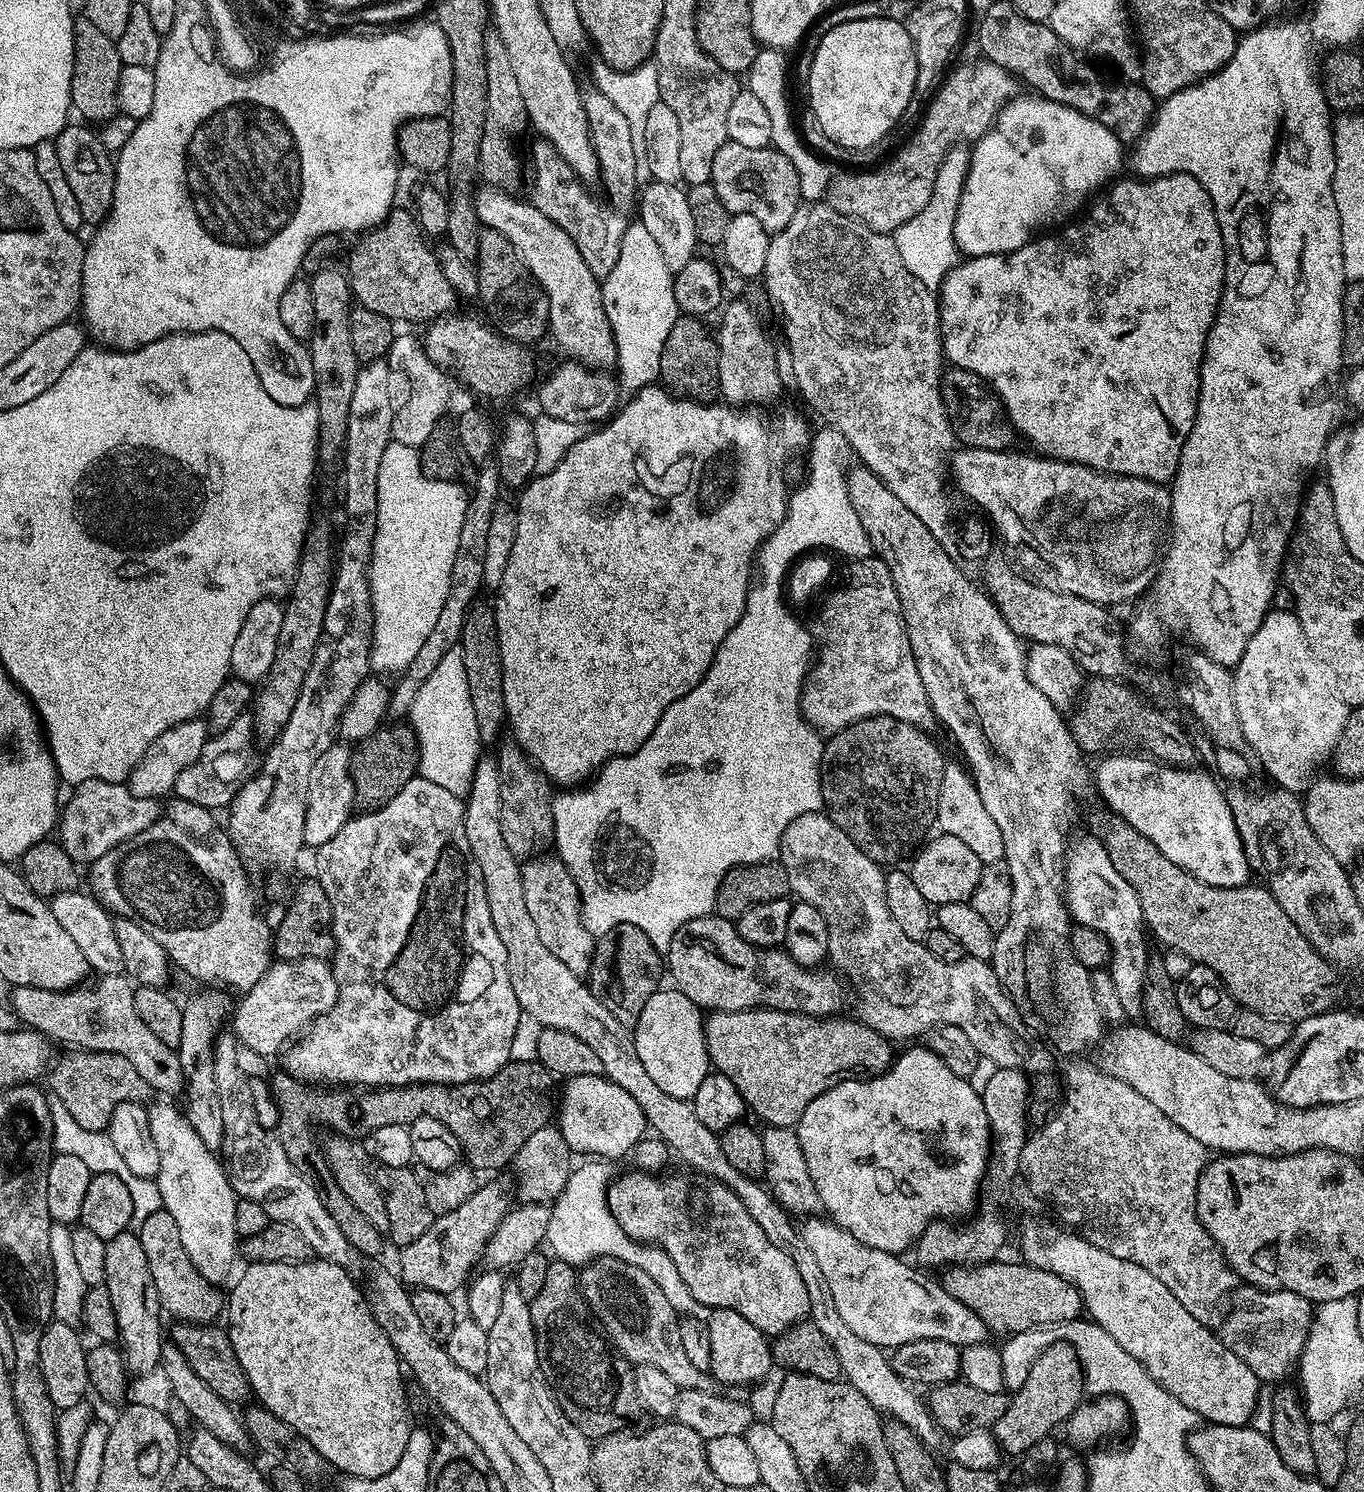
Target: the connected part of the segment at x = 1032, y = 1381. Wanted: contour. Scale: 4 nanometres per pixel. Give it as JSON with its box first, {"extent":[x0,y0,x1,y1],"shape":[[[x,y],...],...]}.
{"extent":[990,1341,1086,1458],"shape":[[[1062,1341],[1046,1347],[1046,1350],[1043,1350],[1036,1361],[1029,1363],[1025,1382],[1019,1389],[1011,1393],[1007,1410],[990,1429],[999,1451],[1004,1454],[1009,1452],[1010,1455],[1020,1458],[1023,1457],[1025,1452],[1031,1450],[1039,1440],[1049,1439],[1053,1435],[1052,1431],[1059,1424],[1061,1427],[1071,1416],[1072,1411],[1080,1407],[1082,1403],[1080,1395],[1086,1390],[1085,1375],[1085,1369],[1082,1367],[1078,1354],[1075,1353],[1074,1346]]]}

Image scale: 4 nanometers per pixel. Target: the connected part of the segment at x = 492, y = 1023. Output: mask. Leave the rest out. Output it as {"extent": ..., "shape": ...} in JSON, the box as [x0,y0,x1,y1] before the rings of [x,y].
{"extent":[283,774,522,1089],"shape":[[[417,774],[406,782],[406,786],[390,802],[386,802],[381,808],[365,811],[362,815],[365,816],[353,815],[346,826],[342,826],[342,830],[338,830],[338,834],[334,834],[334,838],[330,838],[330,842],[326,842],[318,850],[317,856],[320,857],[316,860],[315,875],[326,890],[326,898],[330,898],[332,936],[336,940],[336,951],[330,963],[332,973],[336,976],[338,994],[334,1006],[316,1017],[303,1035],[283,1053],[283,1071],[297,1076],[299,1080],[315,1082],[320,1086],[359,1086],[361,1089],[404,1087],[418,1083],[455,1085],[498,1074],[513,1059],[512,1043],[520,1028],[522,1009],[514,994],[514,986],[510,986],[506,946],[502,946],[502,938],[498,938],[494,930],[482,874],[478,870],[478,862],[474,862],[470,841],[466,838],[464,800],[438,786],[438,782],[430,782]]]}

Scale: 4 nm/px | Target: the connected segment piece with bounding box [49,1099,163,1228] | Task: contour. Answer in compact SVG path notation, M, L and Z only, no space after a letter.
M53 1099L49 1103L49 1115L50 1138L53 1149L56 1148L54 1150L57 1153L73 1154L74 1157L81 1158L93 1175L100 1172L112 1173L116 1177L126 1180L131 1198L134 1199L134 1211L131 1215L133 1227L138 1228L151 1214L163 1209L161 1191L158 1190L155 1179L130 1175L126 1162L119 1157L118 1150L115 1149L114 1142L111 1141L107 1131L86 1130L85 1127L79 1126L78 1122L75 1122L74 1118L71 1117L70 1112L66 1110L66 1106L63 1106L57 1099Z

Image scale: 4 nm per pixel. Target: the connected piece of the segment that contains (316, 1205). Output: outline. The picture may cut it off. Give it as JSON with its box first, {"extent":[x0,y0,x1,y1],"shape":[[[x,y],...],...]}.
{"extent":[213,1034,358,1270],"shape":[[[234,1034],[217,1035],[213,1044],[214,1050],[214,1086],[218,1086],[218,1102],[222,1106],[222,1134],[224,1143],[222,1152],[228,1155],[226,1159],[226,1171],[228,1181],[237,1197],[241,1200],[258,1202],[262,1210],[266,1210],[269,1221],[273,1224],[289,1224],[306,1238],[309,1249],[319,1259],[329,1260],[338,1266],[352,1270],[355,1269],[358,1253],[356,1247],[349,1242],[346,1232],[340,1228],[338,1222],[330,1214],[325,1204],[325,1197],[304,1177],[299,1170],[292,1165],[288,1157],[288,1149],[280,1145],[280,1141],[271,1127],[264,1128],[260,1116],[256,1113],[256,1071],[266,1064],[265,1057],[259,1056],[250,1046],[246,1046]]]}

